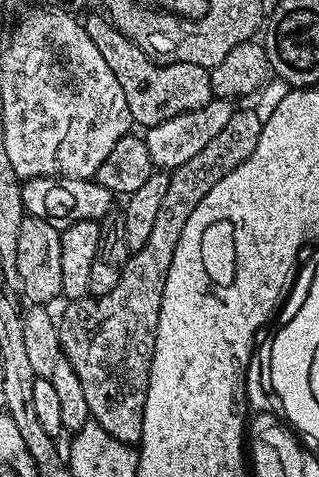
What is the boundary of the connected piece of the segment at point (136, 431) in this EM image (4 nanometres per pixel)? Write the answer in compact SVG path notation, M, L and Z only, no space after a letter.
M250 107L243 108L240 112L239 109L232 111L228 124L194 158L189 158L189 162L177 166L171 172L169 191L165 193L157 210L157 219L149 239L139 252L128 255L121 282L117 282L117 286L113 286L113 290L109 290L109 294L104 296L88 294L81 300L70 301L63 312L63 320L61 316L58 321L59 341L64 357L73 366L73 370L77 370L77 378L81 378L81 390L85 390L85 402L89 402L91 420L102 426L114 440L135 446L139 444L143 433L145 398L155 353L161 298L165 294L165 278L169 274L169 266L173 266L173 250L177 250L177 242L181 242L181 230L185 230L189 214L197 210L197 202L201 202L201 198L205 198L205 194L209 194L209 190L213 190L213 186L217 186L217 182L221 182L225 174L233 174L233 170L237 170L237 166L241 166L241 162L245 162L245 158L249 158L249 154L257 150L262 129L263 121L257 118Z

